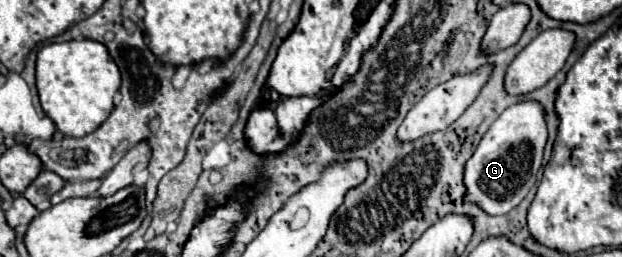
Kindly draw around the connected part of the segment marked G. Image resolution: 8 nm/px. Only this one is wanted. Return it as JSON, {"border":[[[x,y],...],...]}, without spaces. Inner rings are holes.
{"border":[[[519,102],[509,106],[485,132],[477,150],[465,164],[463,184],[465,202],[477,204],[489,216],[503,216],[527,196],[535,184],[537,170],[541,168],[543,148],[547,142],[547,126],[543,108],[537,102]]]}

